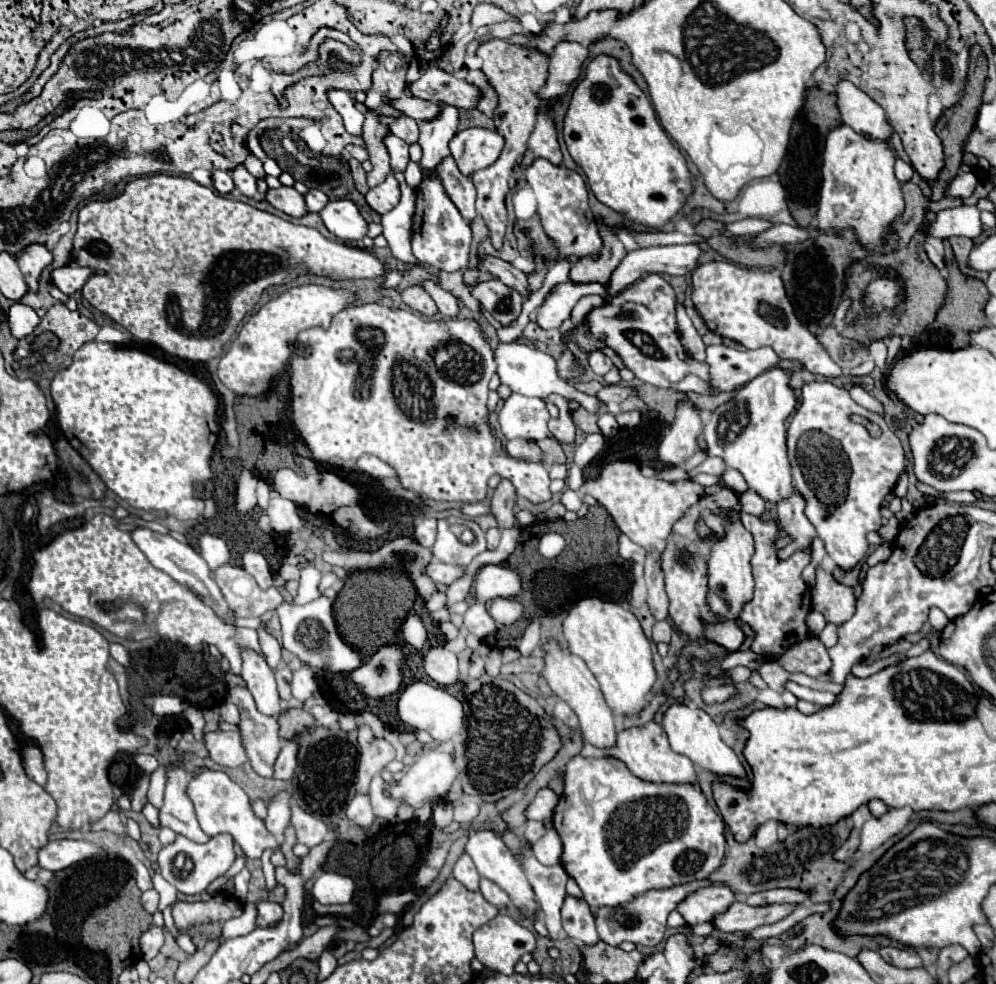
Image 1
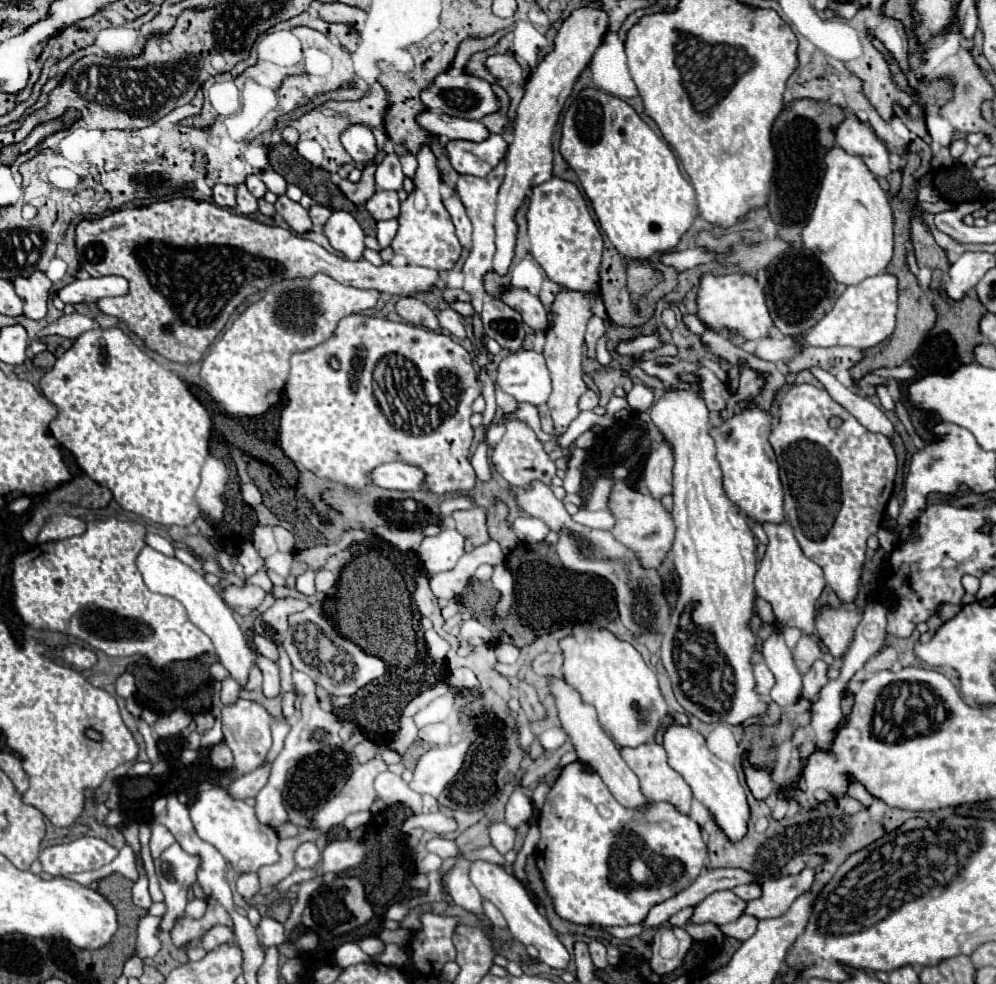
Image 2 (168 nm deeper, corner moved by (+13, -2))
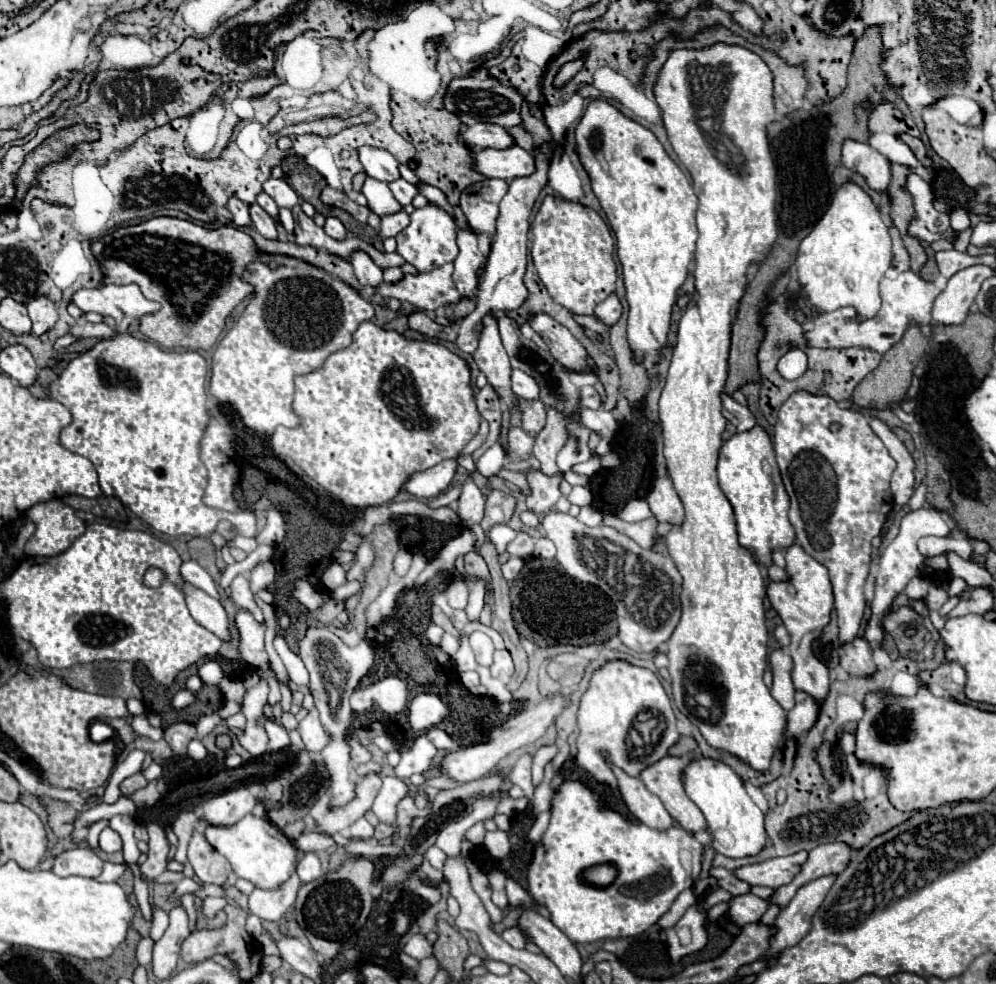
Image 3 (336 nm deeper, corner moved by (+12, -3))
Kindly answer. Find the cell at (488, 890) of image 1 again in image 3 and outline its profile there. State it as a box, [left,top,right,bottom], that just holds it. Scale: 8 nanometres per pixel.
[502,928,524,948]

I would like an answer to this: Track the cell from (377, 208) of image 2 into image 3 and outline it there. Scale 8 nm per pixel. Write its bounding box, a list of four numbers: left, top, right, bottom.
[380,210,410,238]

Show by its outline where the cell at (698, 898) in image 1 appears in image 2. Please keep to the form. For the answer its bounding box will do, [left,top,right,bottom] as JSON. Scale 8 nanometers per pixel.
[689,891,747,925]

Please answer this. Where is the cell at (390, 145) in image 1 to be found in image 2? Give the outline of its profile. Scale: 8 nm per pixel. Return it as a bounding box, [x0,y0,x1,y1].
[375,153,403,191]

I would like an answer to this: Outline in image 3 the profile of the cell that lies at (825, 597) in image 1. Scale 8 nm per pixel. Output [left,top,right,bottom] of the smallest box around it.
[840,638,876,676]

